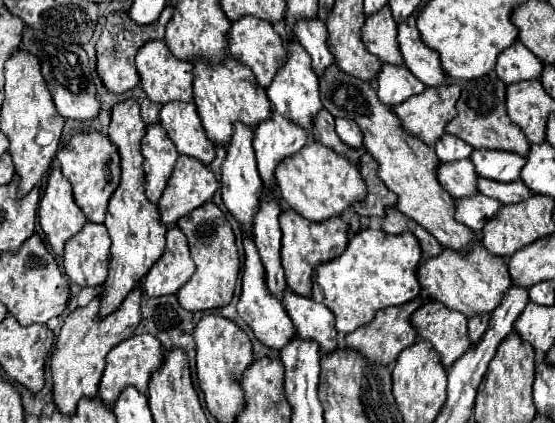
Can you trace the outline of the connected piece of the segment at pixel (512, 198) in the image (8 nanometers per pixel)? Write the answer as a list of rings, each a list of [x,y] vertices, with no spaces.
[[[479,178],[477,182],[479,186],[479,192],[489,196],[489,198],[495,198],[499,200],[501,204],[517,204],[521,200],[527,200],[531,196],[529,188],[525,188],[525,184],[521,180],[515,180],[515,182],[509,182],[509,184],[501,184],[501,182],[495,182],[495,180],[485,180],[485,178]]]

